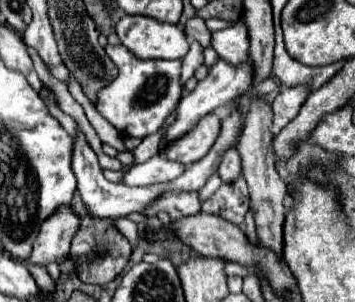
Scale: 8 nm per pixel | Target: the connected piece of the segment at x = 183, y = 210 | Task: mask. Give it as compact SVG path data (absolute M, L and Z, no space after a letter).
M181 193L181 195L163 195L153 203L153 207L145 209L145 215L155 215L159 211L167 211L171 215L171 223L185 215L195 215L201 209L197 193Z

